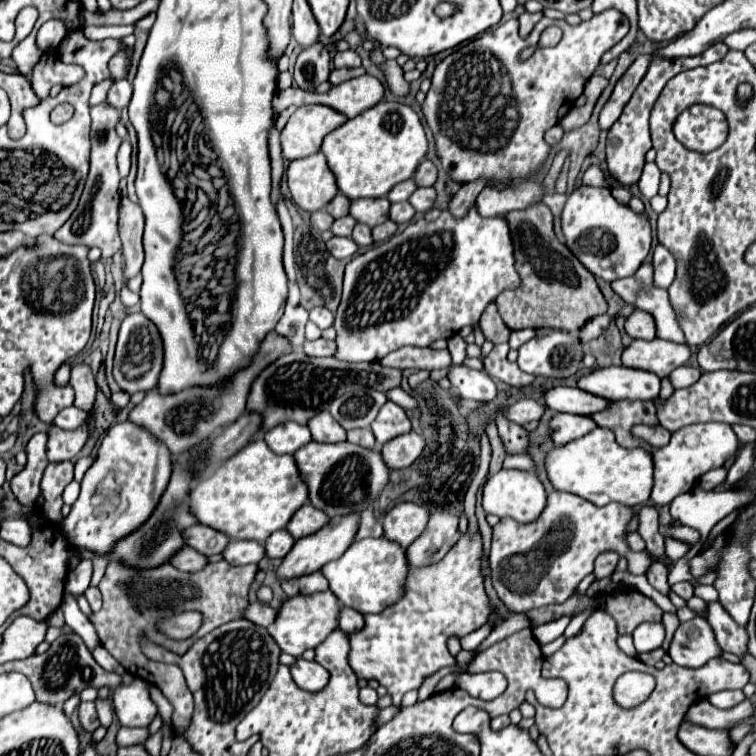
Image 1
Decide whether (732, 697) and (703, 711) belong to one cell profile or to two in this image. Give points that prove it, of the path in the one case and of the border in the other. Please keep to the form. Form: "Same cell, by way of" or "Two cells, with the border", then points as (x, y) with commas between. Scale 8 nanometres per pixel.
Two cells, with the border (706, 699), (711, 705), (719, 709), (732, 709), (746, 698)

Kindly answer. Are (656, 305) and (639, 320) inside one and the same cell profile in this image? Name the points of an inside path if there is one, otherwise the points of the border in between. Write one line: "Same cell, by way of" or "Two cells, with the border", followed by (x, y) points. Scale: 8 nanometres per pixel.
Two cells, with the border (633, 309), (648, 311), (653, 316), (656, 325), (656, 336)

